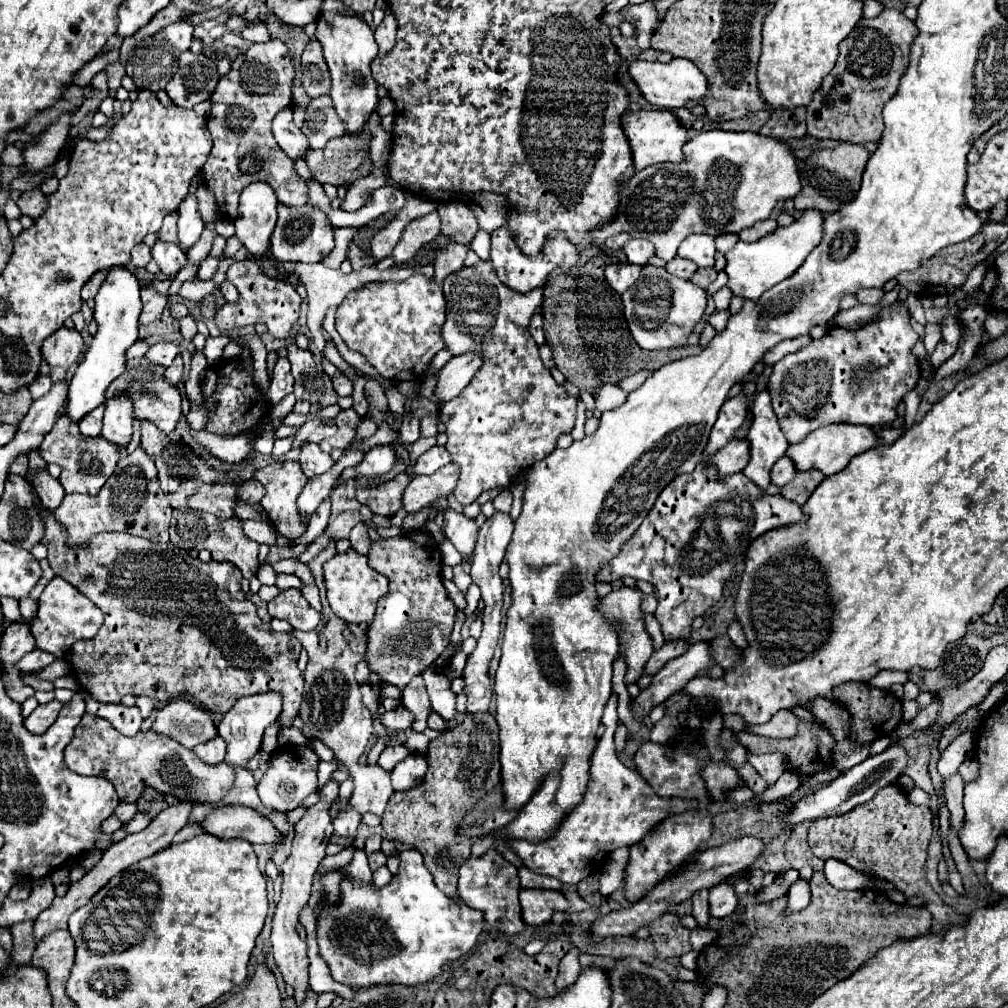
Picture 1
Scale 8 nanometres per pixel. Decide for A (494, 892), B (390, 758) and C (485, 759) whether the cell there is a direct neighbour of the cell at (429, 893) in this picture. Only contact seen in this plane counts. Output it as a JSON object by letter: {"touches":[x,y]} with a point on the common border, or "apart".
{"A":{"touches":[473,909]},"B":"apart","C":{"touches":[436,885]}}

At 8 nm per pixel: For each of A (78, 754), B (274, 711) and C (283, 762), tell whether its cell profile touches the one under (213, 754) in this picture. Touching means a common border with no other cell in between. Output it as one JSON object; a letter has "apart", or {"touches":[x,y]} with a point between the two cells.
{"A":{"touches":[204,761]},"B":{"touches":[226,746]},"C":"apart"}

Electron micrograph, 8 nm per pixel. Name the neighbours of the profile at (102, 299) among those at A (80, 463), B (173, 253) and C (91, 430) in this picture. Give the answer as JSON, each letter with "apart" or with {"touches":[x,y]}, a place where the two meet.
{"A":{"touches":[69,420]},"B":"apart","C":{"touches":[89,412]}}

